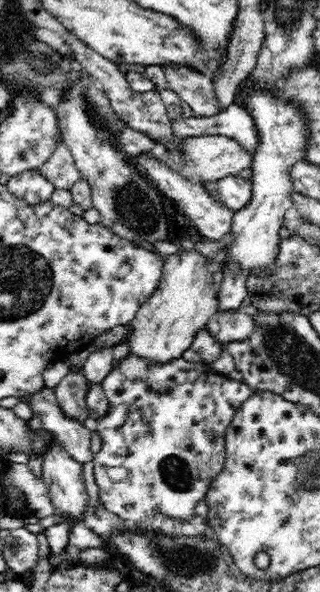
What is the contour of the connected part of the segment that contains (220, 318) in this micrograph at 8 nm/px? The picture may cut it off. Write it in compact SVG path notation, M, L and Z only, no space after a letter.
M218 310L207 321L205 327L215 337L215 340L227 344L239 339L248 338L256 326L254 326L254 322L252 322L249 313L243 310Z

